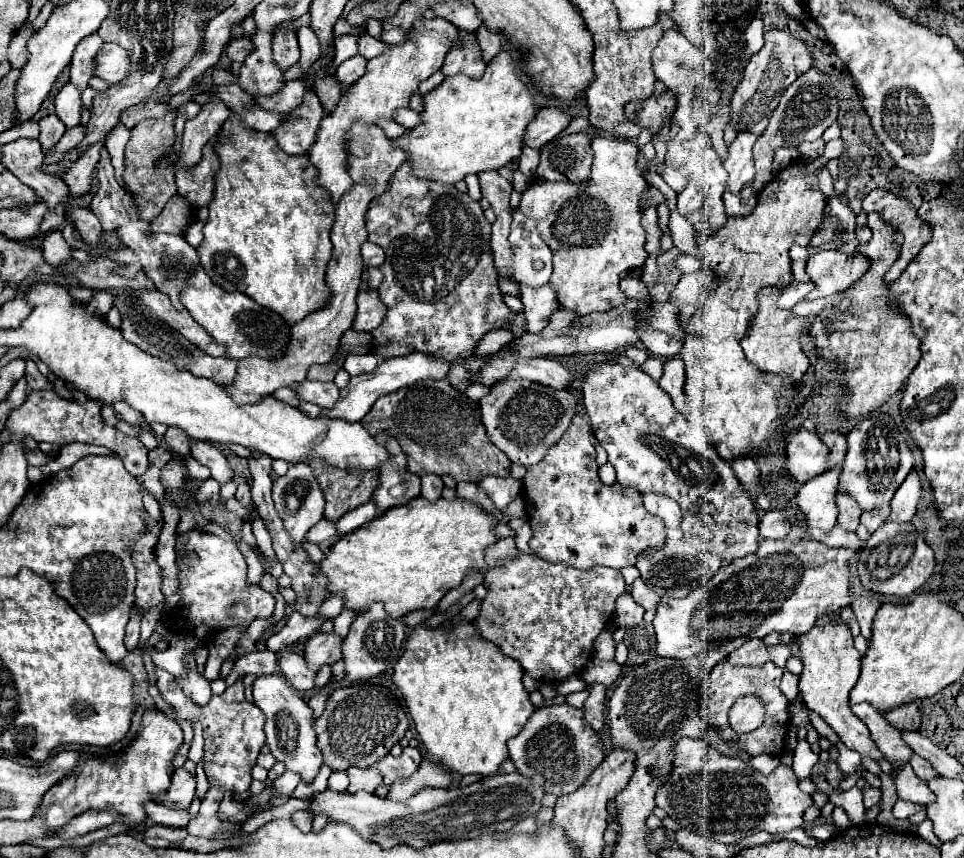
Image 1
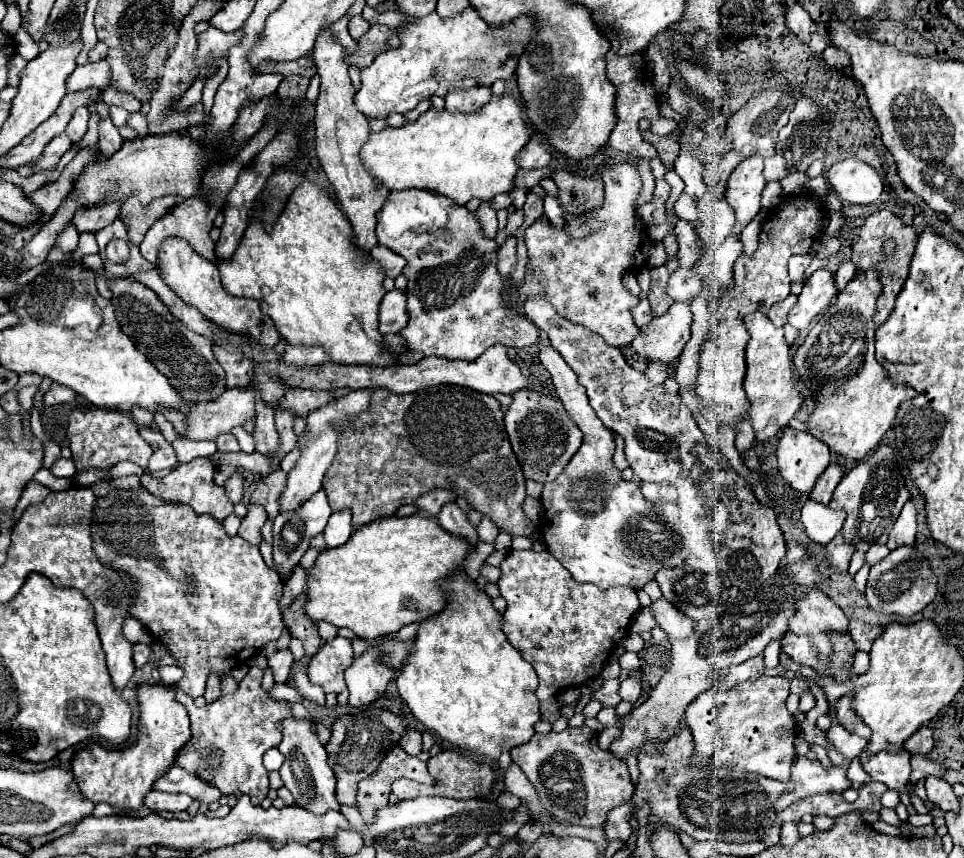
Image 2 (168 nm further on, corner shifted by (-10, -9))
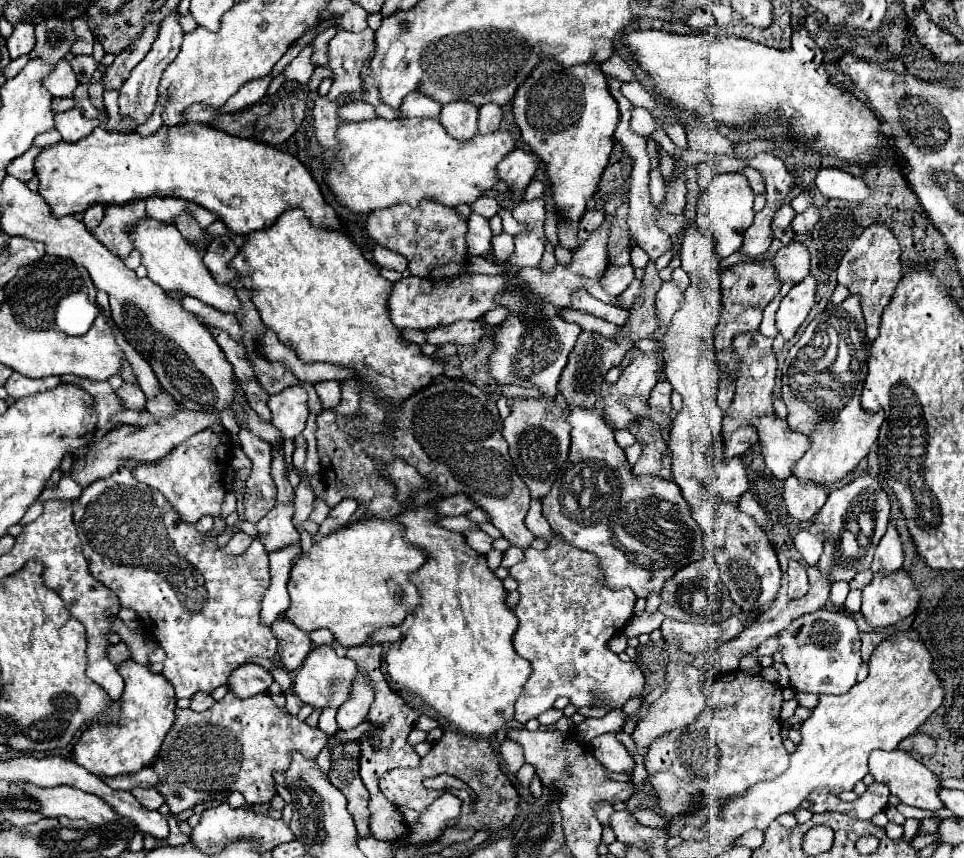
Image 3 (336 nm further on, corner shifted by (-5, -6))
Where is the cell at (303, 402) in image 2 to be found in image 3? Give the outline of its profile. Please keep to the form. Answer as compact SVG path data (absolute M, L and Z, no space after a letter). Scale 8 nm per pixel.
M301 387L283 389L277 395L271 395L267 401L271 411L271 423L281 431L283 439L293 439L301 435L307 421L307 393Z

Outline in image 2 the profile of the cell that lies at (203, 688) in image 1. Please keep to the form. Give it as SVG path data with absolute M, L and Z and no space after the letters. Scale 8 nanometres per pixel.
M160 666L160 676L162 676L164 684L172 686L172 684L176 684L184 676L184 670L178 668L178 666Z

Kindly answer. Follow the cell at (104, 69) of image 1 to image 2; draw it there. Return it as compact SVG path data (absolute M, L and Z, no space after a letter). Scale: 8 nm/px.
M100 60L96 64L76 66L76 70L68 76L68 92L78 92L86 88L108 88L110 86L110 68L106 60Z

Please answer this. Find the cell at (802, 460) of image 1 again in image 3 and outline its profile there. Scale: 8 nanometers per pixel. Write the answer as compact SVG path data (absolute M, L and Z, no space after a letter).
M765 415L755 417L751 425L759 433L759 445L761 455L767 465L767 469L781 481L785 481L791 475L791 467L805 455L811 441L801 435L787 429L787 421L779 415Z

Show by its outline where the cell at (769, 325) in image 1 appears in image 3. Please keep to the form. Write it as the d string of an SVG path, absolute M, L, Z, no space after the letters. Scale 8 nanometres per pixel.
M759 331L757 333L741 333L733 339L733 349L739 355L739 369L737 369L737 379L735 379L735 395L729 405L729 409L723 413L723 443L725 443L725 459L737 457L745 453L751 445L759 441L757 433L753 427L745 427L749 419L761 417L761 415L771 415L773 413L773 387L775 387L775 371L777 371L777 359L771 349L773 339L763 337Z

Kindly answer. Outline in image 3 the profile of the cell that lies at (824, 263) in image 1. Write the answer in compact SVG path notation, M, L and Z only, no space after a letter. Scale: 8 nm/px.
M809 275L781 299L775 325L785 341L789 341L797 333L799 325L807 319L815 303L815 289L817 289L817 283L813 275Z

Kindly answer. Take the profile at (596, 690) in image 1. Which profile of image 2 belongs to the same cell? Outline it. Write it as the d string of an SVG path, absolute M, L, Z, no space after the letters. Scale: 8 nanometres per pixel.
M606 726L606 728L598 734L598 744L600 744L600 748L608 750L610 744L612 744L614 740L618 740L618 738L620 738L620 728L618 728L618 726Z

